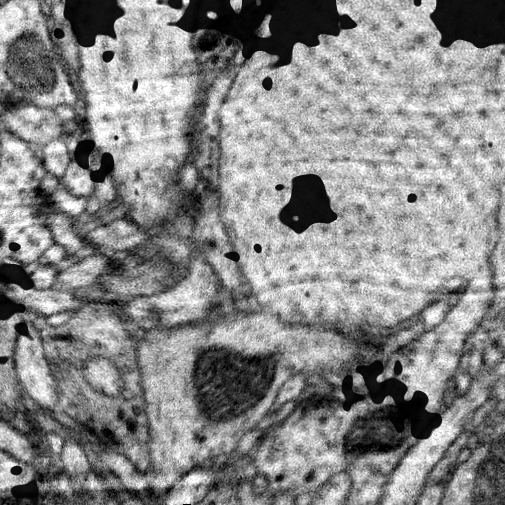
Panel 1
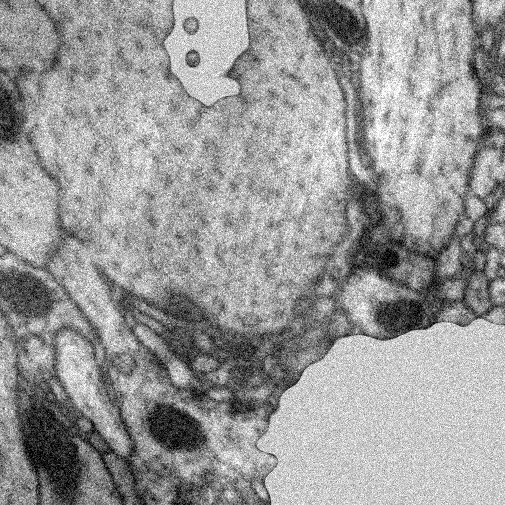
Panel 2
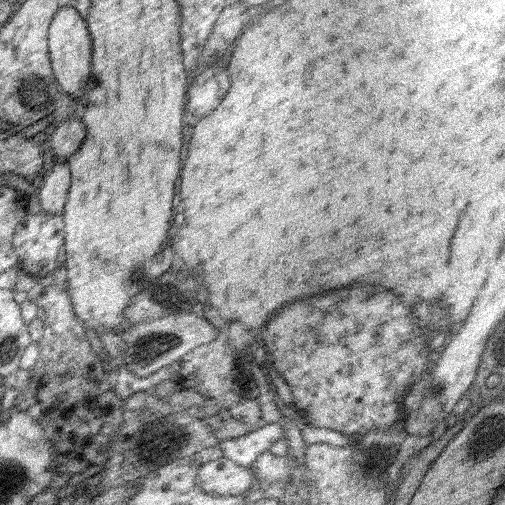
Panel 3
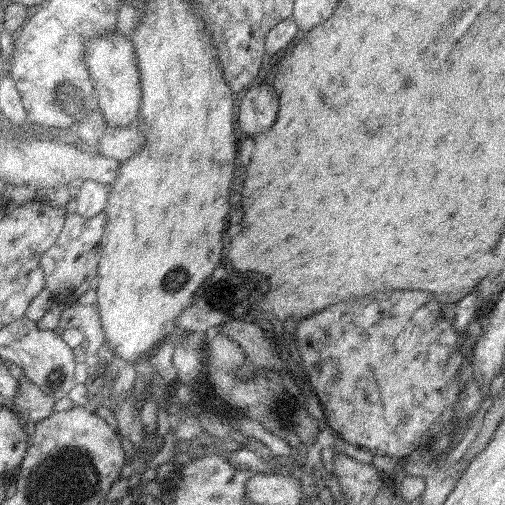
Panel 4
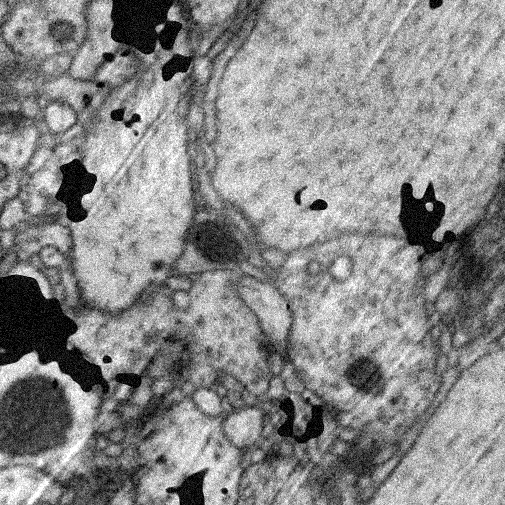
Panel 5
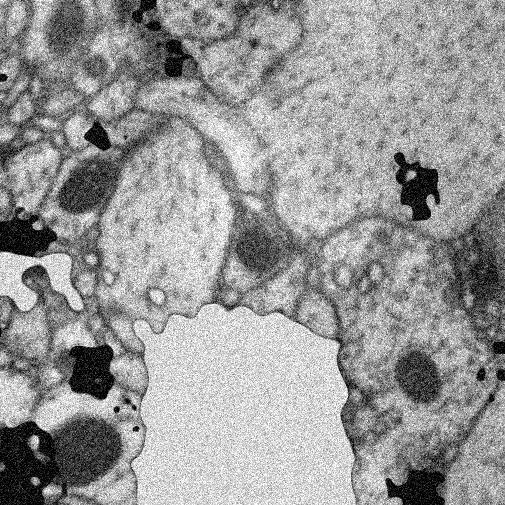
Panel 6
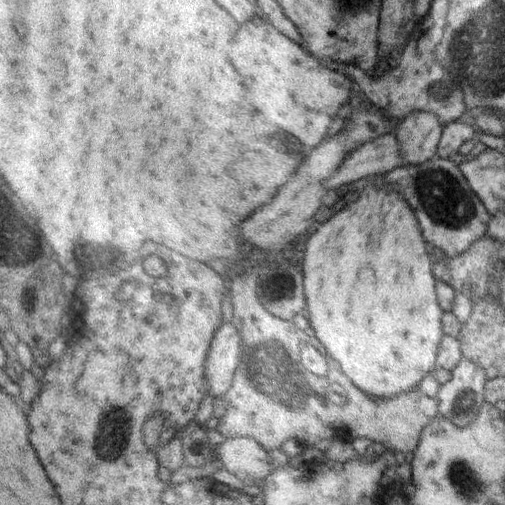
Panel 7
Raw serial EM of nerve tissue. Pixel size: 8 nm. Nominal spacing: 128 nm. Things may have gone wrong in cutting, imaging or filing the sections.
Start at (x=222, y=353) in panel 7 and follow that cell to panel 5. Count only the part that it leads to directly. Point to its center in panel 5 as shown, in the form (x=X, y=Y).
(x=271, y=307)

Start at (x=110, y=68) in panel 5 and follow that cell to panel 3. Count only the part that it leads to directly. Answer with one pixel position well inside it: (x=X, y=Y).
(x=66, y=141)

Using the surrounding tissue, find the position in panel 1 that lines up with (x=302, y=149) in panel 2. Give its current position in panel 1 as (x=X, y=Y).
(x=263, y=147)

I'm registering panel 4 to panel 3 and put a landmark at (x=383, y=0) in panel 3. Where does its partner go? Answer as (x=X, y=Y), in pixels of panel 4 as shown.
(x=411, y=20)

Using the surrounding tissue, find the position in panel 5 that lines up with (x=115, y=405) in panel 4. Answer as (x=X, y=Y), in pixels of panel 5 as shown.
(x=89, y=335)

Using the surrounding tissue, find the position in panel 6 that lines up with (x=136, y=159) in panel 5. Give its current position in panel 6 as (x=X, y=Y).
(x=162, y=171)

